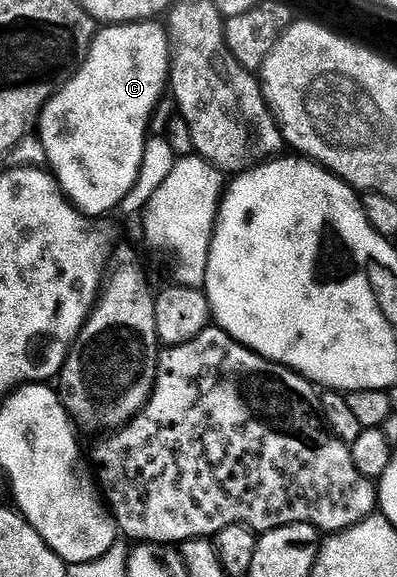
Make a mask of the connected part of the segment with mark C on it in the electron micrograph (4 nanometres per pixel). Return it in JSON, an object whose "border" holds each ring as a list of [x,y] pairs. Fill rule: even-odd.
{"border":[[[140,21],[138,23],[117,23],[114,25],[103,25],[95,32],[95,39],[91,43],[89,53],[83,58],[83,63],[75,71],[75,74],[56,90],[51,100],[43,106],[42,111],[37,116],[37,134],[39,140],[43,142],[43,147],[50,153],[50,162],[55,162],[54,174],[59,180],[60,187],[63,188],[68,199],[88,217],[103,217],[106,211],[111,211],[120,206],[123,198],[133,189],[134,183],[138,179],[139,166],[142,161],[142,153],[145,136],[149,131],[149,124],[159,107],[165,92],[169,87],[169,76],[171,74],[171,53],[173,50],[172,40],[167,34],[167,28],[159,21]]]}

